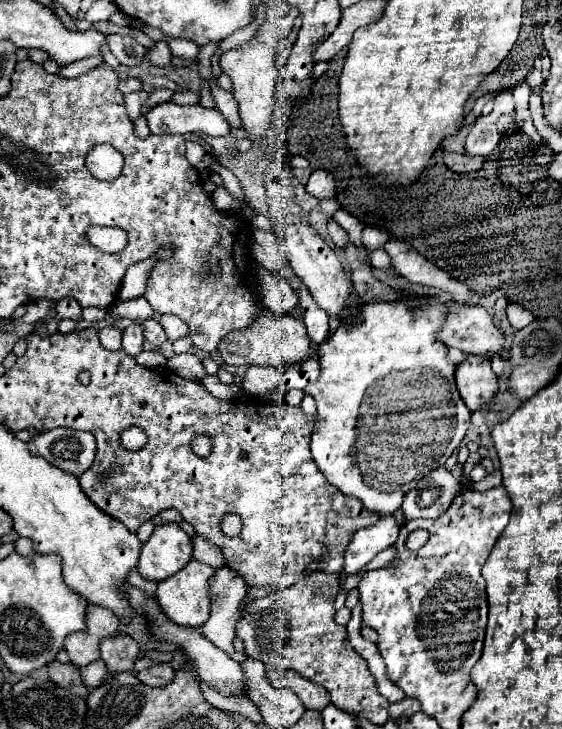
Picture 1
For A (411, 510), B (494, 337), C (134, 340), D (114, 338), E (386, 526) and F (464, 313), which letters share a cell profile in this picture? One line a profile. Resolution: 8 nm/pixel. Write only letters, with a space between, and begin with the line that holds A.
A
B F
C
D
E

